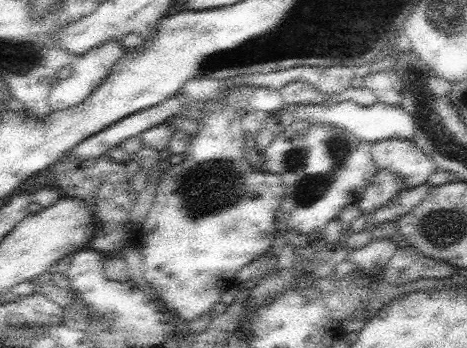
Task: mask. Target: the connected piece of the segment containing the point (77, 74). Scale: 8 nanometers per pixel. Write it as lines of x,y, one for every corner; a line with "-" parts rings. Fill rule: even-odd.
108,40
77,58
71,75
55,81
48,98
50,109
59,112
84,102
104,82
124,53
126,48
120,40

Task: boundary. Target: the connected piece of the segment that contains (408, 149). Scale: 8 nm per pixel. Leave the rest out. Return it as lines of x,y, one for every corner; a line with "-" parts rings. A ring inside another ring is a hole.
386,139
372,145
377,170
396,170
408,189
428,182
438,170
430,154
420,150
412,139

